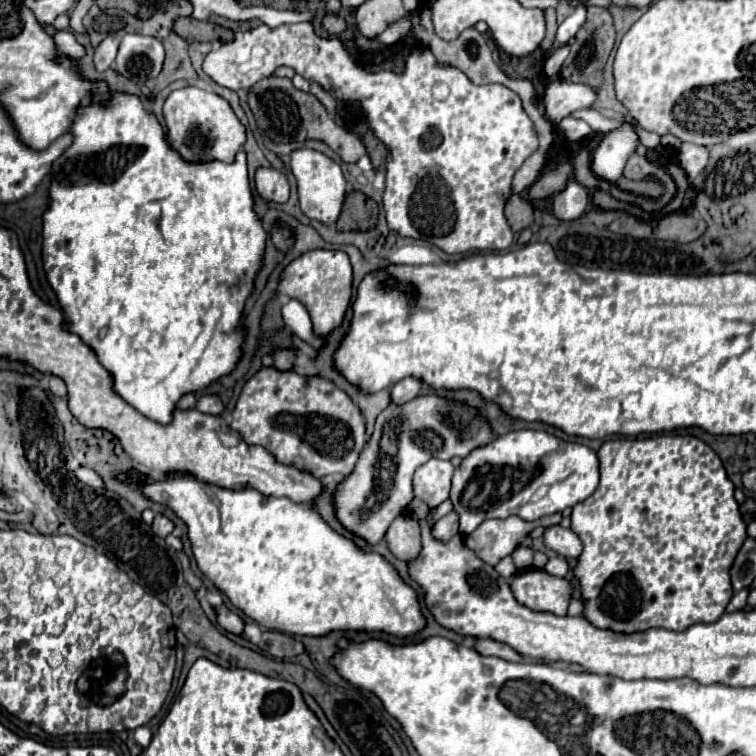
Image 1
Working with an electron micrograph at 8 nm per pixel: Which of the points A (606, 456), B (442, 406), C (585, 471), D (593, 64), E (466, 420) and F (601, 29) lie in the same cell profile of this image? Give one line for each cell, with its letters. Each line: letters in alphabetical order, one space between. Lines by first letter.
A
B E
C
D F

